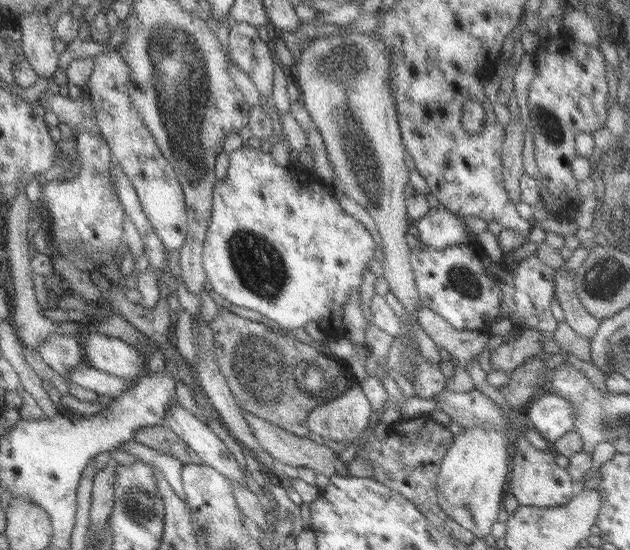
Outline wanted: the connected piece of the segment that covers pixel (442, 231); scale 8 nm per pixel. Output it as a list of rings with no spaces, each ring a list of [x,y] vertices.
[[[430,208],[414,225],[418,230],[417,240],[434,250],[460,244],[468,234],[462,223],[462,216],[446,209]]]

